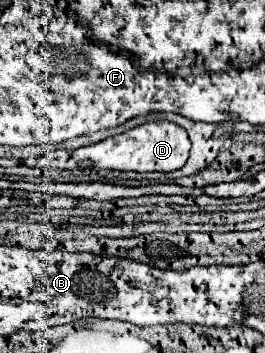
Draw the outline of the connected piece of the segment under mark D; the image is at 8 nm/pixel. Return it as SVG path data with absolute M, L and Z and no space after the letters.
M145 122L133 130L75 150L73 154L57 152L57 168L95 168L95 170L133 170L133 172L173 172L179 170L189 156L191 142L187 132L171 122Z

